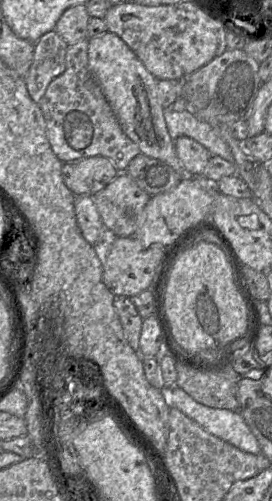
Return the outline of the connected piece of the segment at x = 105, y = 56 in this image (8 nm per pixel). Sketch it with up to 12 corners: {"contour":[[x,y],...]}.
{"contour":[[115,33],[89,38],[88,65],[141,153],[189,175],[157,81]]}

